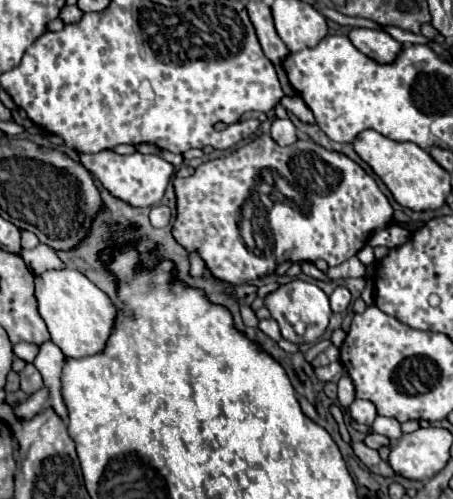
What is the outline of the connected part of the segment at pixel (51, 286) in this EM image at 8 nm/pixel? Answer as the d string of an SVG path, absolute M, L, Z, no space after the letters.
M49 270L35 276L35 292L41 318L45 320L51 340L61 348L65 358L85 358L105 352L109 336L115 332L119 308L87 276L77 270Z

